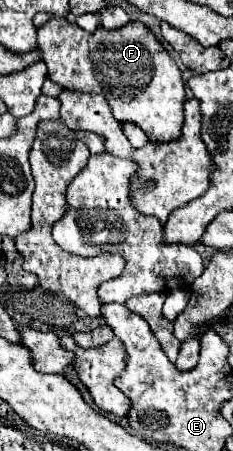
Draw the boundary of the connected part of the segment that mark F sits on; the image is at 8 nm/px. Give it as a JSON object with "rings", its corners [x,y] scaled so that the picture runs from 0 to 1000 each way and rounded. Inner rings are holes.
{"rings":[[[249,40],[249,44],[210,44],[197,55],[163,62],[159,98],[180,111],[180,129],[206,146],[206,169],[223,182],[249,182],[283,200],[446,208],[498,266],[592,275],[652,315],[730,315],[730,310],[773,306],[781,235],[798,222],[790,200],[781,200],[781,164],[755,137],[738,133],[738,124],[704,111],[704,102],[670,89],[670,80],[609,49],[549,49],[541,58],[506,67],[455,67],[421,58],[403,75],[378,75],[326,51],[300,51],[279,40]]]}

